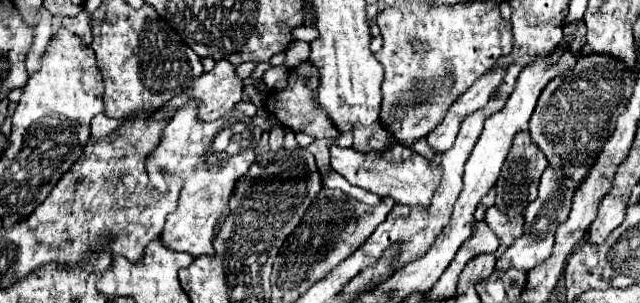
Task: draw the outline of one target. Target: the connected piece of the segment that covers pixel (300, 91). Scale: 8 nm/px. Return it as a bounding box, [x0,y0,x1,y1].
[266,61,338,139]

